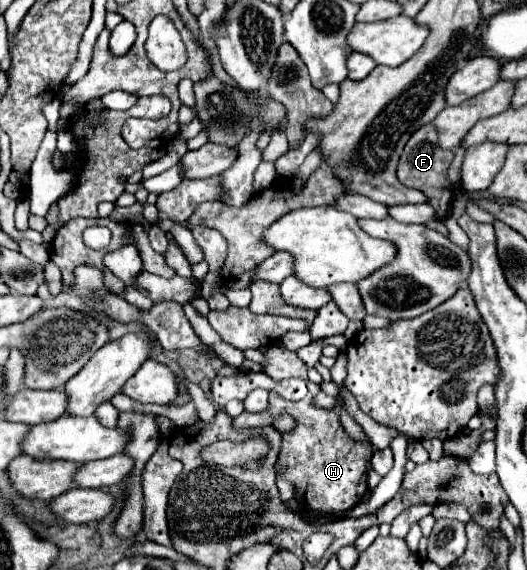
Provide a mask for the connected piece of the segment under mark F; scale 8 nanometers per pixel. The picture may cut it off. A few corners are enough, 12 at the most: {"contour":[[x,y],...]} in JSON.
{"contour":[[431,124],[409,138],[399,182],[421,190],[441,218],[453,188],[453,152],[439,148]]}

